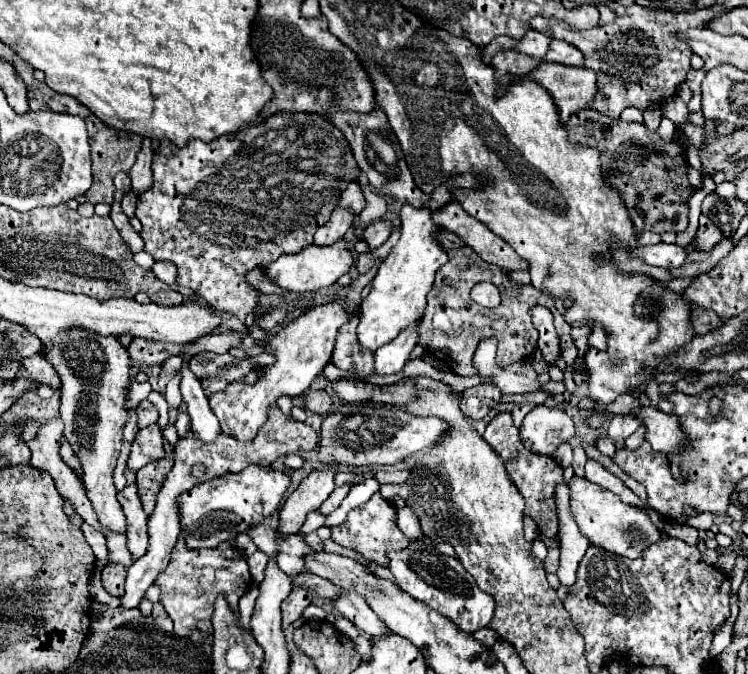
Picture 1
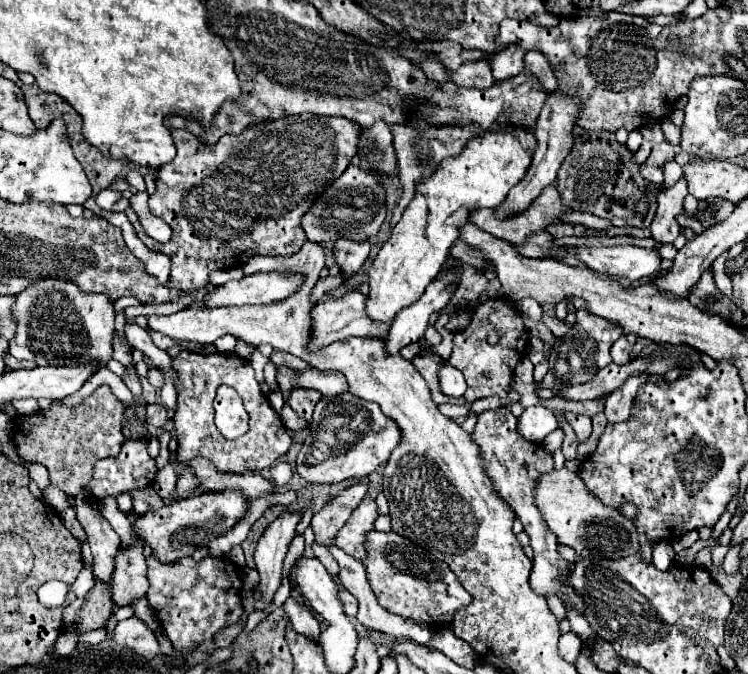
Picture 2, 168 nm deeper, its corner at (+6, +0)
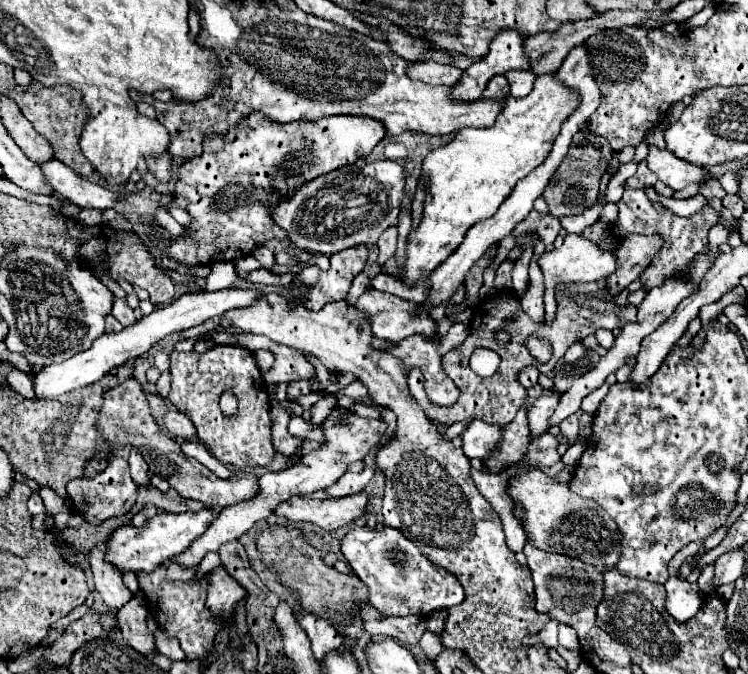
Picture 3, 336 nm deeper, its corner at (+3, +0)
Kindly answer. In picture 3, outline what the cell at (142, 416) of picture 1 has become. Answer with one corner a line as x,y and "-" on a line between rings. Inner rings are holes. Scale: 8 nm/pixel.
176,409
166,411
166,415
164,415
164,429
166,429
166,433
168,433
170,437
184,437
184,439
194,437
194,433
196,433
196,429
194,429
194,425
190,423
190,419
186,419
186,417
184,417
180,411
176,411

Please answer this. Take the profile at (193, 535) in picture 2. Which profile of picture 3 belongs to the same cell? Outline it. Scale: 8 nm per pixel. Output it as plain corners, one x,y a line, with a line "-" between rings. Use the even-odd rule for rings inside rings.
204,507
200,511
186,511
186,513
160,513
152,519
148,519
142,527
134,525
122,525
118,527
106,547
106,559
112,561
120,571
134,571
134,573
150,573
158,565
170,561
172,557
184,553
194,539
198,539
206,529
212,519
216,519
218,511

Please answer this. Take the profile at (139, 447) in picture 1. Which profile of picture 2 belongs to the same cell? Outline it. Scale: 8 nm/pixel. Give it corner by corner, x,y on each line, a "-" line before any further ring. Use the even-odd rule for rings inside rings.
139,439
135,441
125,441
119,455
117,457
109,457
109,459
99,459
93,465
93,477
91,481
85,485
87,491
91,491
91,495
95,499
105,499
105,497
117,497
125,491
133,491
133,489
141,489
153,483
155,479
155,461
149,457
147,453
147,445

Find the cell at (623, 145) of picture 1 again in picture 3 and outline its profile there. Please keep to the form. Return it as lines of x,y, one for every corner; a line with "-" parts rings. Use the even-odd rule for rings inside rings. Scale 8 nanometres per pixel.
580,131
572,139
572,147
564,161
560,163
558,171
550,179
548,187
544,189
544,199
548,203
548,209
556,217
566,217
566,215
580,215
584,209
592,207
598,199
598,185
600,177
612,159
612,147
608,147
608,141
604,137

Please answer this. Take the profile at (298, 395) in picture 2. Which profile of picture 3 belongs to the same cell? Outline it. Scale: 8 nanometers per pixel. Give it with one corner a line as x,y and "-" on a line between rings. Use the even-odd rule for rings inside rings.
294,381
288,385
288,397
300,397
300,395
308,395
310,393
310,383
306,381

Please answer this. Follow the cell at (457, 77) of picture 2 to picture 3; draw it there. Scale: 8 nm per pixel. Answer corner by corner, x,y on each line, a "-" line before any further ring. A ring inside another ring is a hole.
422,61
422,63
412,63
408,67
408,75
412,79
424,81
428,85
446,85
452,87
460,81
460,75
464,71
454,67
454,65
442,65
436,61

